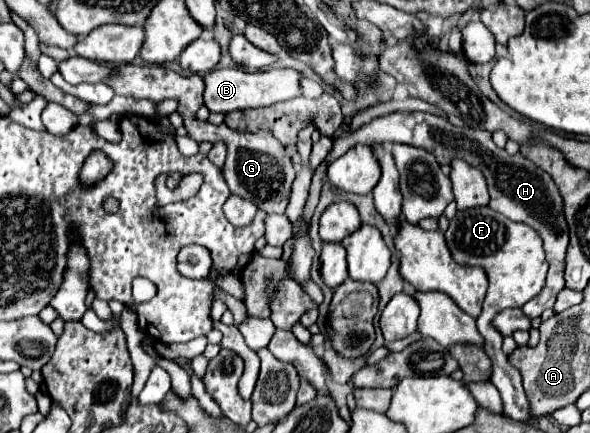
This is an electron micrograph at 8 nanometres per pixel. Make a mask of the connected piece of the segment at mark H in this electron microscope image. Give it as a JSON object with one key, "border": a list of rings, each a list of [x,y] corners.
{"border":[[[391,113],[379,119],[373,119],[371,123],[359,127],[355,131],[355,143],[365,143],[365,145],[375,145],[375,143],[405,143],[413,145],[419,149],[425,149],[435,155],[435,159],[441,165],[449,165],[451,157],[465,159],[467,163],[473,163],[473,167],[479,167],[487,179],[489,187],[489,207],[507,215],[511,221],[521,221],[533,227],[541,239],[543,247],[547,253],[547,263],[549,263],[549,273],[547,273],[547,283],[541,289],[535,299],[525,303],[521,311],[533,321],[541,317],[545,309],[551,309],[555,303],[557,293],[563,289],[563,271],[565,271],[565,255],[567,255],[567,245],[569,245],[569,227],[563,215],[563,199],[559,195],[559,189],[553,181],[553,177],[525,159],[521,153],[517,155],[507,155],[505,149],[499,151],[499,147],[493,143],[489,131],[481,129],[467,129],[467,127],[455,127],[447,119],[431,113]]]}

